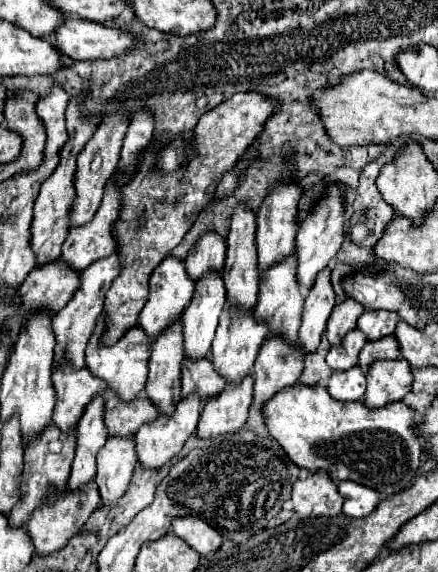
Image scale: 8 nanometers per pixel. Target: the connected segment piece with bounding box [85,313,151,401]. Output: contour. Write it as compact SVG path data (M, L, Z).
M105 313L99 315L97 319L97 325L93 329L93 335L89 339L89 345L87 345L87 369L91 369L91 373L95 377L101 377L107 381L107 385L111 387L111 391L123 399L123 401L131 401L135 399L143 389L145 389L145 383L147 383L147 361L149 361L149 347L151 347L151 341L149 337L141 331L141 327L131 327L115 345L103 345L101 343L101 335L105 331Z

